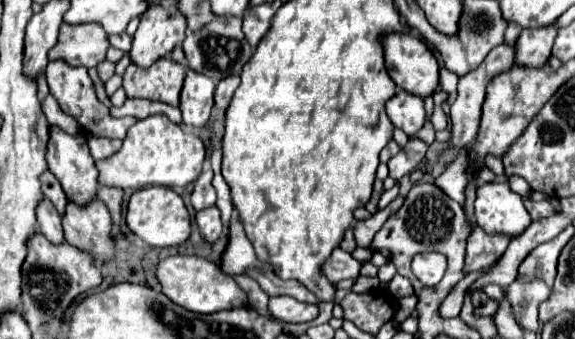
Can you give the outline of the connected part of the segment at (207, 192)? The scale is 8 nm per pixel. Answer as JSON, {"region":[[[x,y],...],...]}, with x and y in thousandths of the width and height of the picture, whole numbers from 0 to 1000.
{"region":[[[357,499],[350,522],[339,534],[339,558],[332,569],[332,605],[339,622],[363,617],[374,605],[374,552],[367,546],[367,528],[370,528],[370,504]]]}

